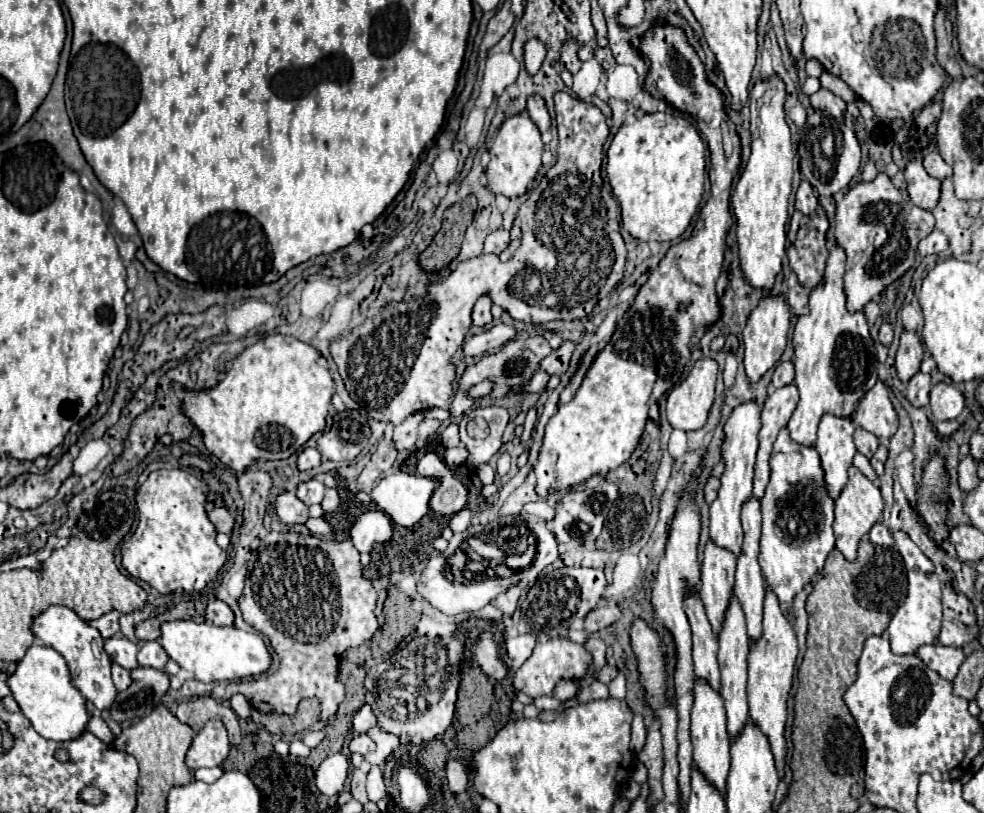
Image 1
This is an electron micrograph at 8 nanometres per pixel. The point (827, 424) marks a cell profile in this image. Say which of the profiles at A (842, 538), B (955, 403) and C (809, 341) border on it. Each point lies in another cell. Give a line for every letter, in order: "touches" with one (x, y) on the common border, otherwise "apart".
A: touches (846, 482)
B: apart
C: touches (822, 416)

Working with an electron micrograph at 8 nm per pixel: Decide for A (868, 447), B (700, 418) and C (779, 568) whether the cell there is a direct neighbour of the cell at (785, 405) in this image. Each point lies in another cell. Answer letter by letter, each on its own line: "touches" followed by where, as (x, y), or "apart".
A: apart
B: apart
C: touches (769, 461)

